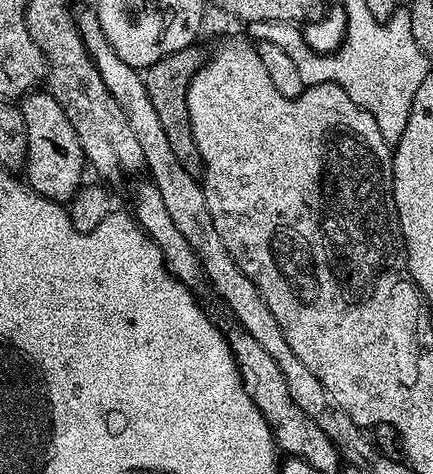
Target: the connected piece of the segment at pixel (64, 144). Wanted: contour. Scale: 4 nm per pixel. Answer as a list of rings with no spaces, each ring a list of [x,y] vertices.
[[[47,90],[29,92],[19,101],[18,107],[26,118],[28,135],[26,183],[28,187],[57,202],[72,200],[84,180],[82,178],[86,161],[82,146],[78,142],[78,134],[74,134],[74,126],[70,126],[70,118],[66,118],[66,110],[58,106],[52,93]]]

